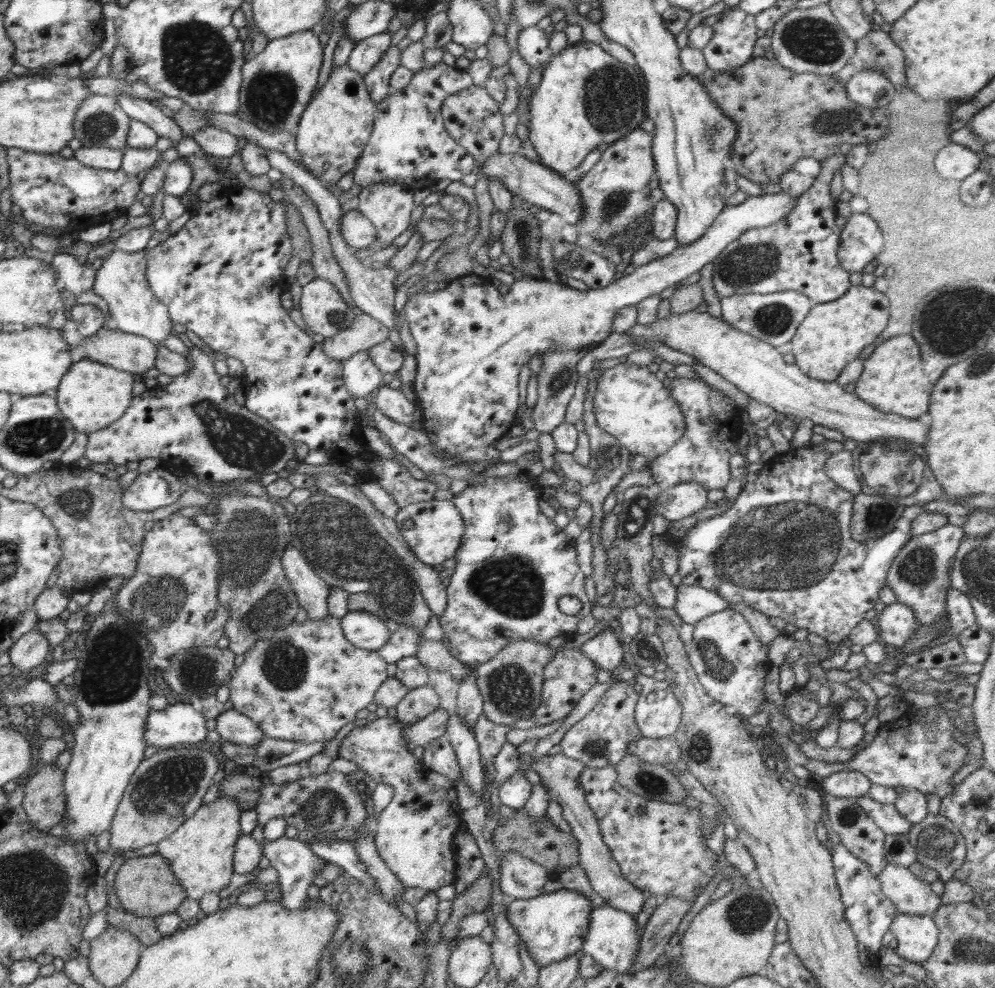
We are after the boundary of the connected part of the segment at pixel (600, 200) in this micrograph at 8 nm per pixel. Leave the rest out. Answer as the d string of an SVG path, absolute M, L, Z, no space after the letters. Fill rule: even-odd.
M641 128L626 133L610 144L592 170L577 182L584 203L584 218L576 224L579 235L589 234L594 240L603 242L616 232L625 232L634 221L642 221L652 214L648 187L656 173L652 142L652 133Z

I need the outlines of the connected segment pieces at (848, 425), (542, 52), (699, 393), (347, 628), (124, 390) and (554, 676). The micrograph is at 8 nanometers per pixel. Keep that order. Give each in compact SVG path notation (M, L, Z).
M686 311L682 314L669 314L650 324L636 324L629 330L628 336L645 340L659 336L666 346L693 356L700 364L708 366L710 370L732 382L744 394L771 406L776 412L801 420L808 418L813 425L838 430L845 437L857 442L867 444L880 439L896 440L902 450L914 451L910 442L925 448L930 426L917 419L880 412L856 394L842 389L836 381L826 382L806 376L798 365L784 361L782 349L750 336L708 312Z
M536 25L521 29L517 38L518 52L530 68L545 69L553 53L548 47L549 39L544 30Z
M675 377L669 386L670 396L681 408L686 430L684 434L664 454L649 463L655 484L665 488L689 483L701 484L706 489L724 489L731 479L729 462L739 452L737 438L743 430L740 418L741 409L726 394L714 389L702 379Z
M348 611L344 618L340 619L342 633L349 642L363 650L378 651L390 640L390 632L384 625L384 619L380 619L369 612Z
M76 358L62 376L53 394L62 416L70 421L76 432L85 432L89 435L91 432L107 428L124 416L133 399L132 385L135 381L134 373L112 368L109 364Z
M560 648L553 660L544 668L541 702L532 716L536 726L565 719L580 699L597 683L598 670L582 649Z

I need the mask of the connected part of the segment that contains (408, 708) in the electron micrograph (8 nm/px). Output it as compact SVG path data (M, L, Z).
M429 685L409 690L397 705L397 717L400 725L405 722L418 723L426 715L440 709L440 698Z

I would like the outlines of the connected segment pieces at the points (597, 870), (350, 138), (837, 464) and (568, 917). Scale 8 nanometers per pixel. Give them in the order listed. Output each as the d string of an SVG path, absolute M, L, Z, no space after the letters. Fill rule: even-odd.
M564 754L555 756L542 756L532 764L531 770L538 773L542 784L551 800L555 800L563 808L564 820L568 821L571 833L579 842L579 865L584 869L594 892L602 897L608 907L628 912L632 916L638 915L645 904L647 894L621 873L619 864L612 858L610 849L603 841L599 831L598 819L594 816L590 805L587 803L580 777L587 767L582 762L570 759Z
M347 64L334 66L326 84L309 100L297 124L296 147L302 163L322 184L336 183L352 173L372 136L377 105L369 97L363 76Z
M844 449L832 453L825 462L825 471L834 484L841 486L854 495L866 491L861 480L854 473L852 453L848 450Z
M570 889L542 893L528 900L516 899L508 904L507 919L517 930L519 942L526 945L528 952L540 967L566 960L578 953L585 941L590 922L592 904L584 895Z

